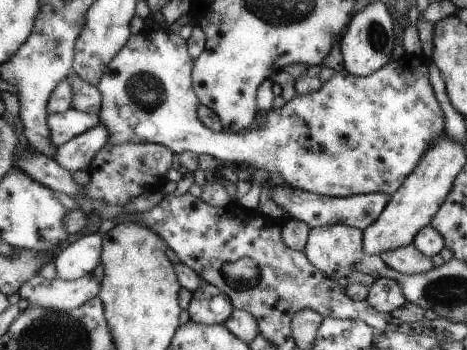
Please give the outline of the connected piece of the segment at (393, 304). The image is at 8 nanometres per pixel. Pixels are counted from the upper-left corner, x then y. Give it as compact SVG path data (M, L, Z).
M389 278L375 279L368 287L366 300L371 307L384 314L390 314L407 302L401 284Z

